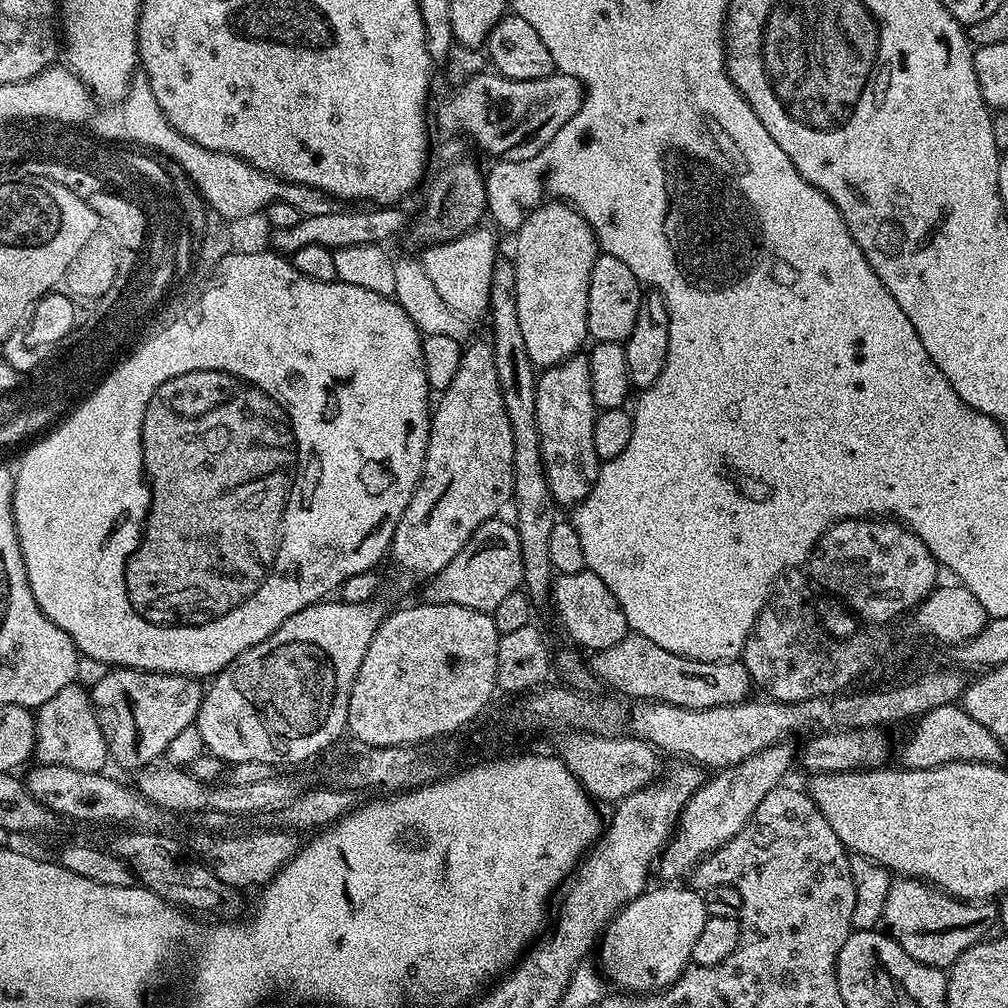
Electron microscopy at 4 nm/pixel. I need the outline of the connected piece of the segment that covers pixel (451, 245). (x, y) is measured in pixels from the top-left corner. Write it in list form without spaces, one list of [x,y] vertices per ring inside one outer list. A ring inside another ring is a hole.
[[[477,226],[457,240],[445,240],[442,244],[430,244],[423,249],[422,260],[430,286],[438,289],[438,295],[446,301],[446,306],[469,322],[476,322],[480,315],[488,312],[490,298],[490,278],[498,259],[496,240],[484,229]]]

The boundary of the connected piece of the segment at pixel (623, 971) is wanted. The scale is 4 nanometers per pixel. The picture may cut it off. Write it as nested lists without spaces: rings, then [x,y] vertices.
[[[680,886],[649,887],[609,922],[598,941],[599,967],[605,977],[628,994],[651,994],[673,984],[692,960],[694,942],[708,915],[704,897]]]

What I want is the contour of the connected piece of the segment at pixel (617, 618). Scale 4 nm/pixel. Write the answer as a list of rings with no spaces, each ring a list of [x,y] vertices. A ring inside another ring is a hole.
[[[585,570],[578,574],[557,575],[552,582],[550,604],[556,607],[556,616],[560,619],[565,634],[574,643],[581,644],[576,645],[581,649],[605,652],[630,635],[626,614],[622,614],[618,598],[614,598],[610,586],[606,586],[606,582],[602,582],[602,578],[593,572]]]

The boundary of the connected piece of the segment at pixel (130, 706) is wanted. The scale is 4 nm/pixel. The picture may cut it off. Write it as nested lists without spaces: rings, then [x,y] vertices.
[[[113,667],[111,670],[105,671],[108,672],[96,685],[91,685],[90,695],[92,698],[93,704],[96,705],[98,709],[98,715],[106,729],[106,735],[108,738],[108,751],[110,753],[111,759],[113,761],[117,760],[124,768],[136,768],[135,770],[143,770],[153,762],[159,761],[156,760],[188,727],[193,727],[196,724],[196,715],[200,709],[200,703],[205,694],[205,689],[202,687],[201,681],[199,679],[190,677],[190,676],[179,676],[178,674],[166,674],[165,672],[143,672],[137,668],[117,668]]]

